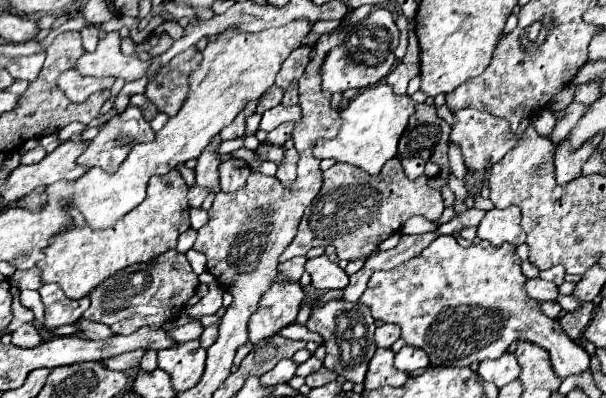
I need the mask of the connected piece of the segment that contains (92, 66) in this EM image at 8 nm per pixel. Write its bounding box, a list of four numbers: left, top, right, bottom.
[76,32,154,80]

